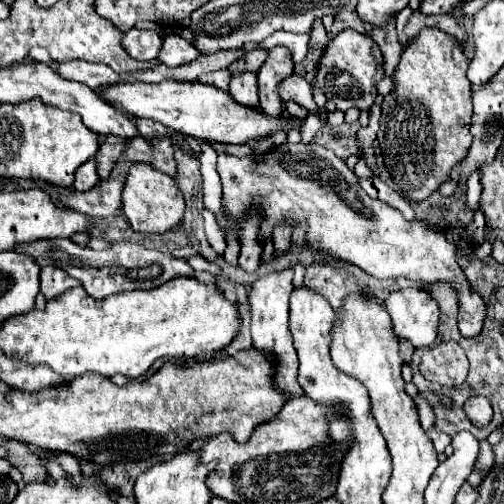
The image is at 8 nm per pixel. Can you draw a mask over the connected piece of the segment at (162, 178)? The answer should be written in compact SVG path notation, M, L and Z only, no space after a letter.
M135 163L129 169L123 197L121 197L121 209L129 221L129 225L139 233L167 233L173 227L177 227L183 219L185 201L183 195L175 183L173 177L167 177L165 173L159 173L155 167L147 163Z

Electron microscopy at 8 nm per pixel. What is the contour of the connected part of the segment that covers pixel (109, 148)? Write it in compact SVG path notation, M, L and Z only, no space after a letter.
M105 137L101 147L95 153L95 163L97 163L97 173L99 173L99 181L105 181L113 169L113 165L117 163L119 155L123 153L123 141L119 137Z

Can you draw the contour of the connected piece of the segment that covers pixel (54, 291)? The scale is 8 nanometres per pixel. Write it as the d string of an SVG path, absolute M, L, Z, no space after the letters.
M41 267L39 281L41 281L41 293L45 295L45 299L57 297L63 291L79 285L77 279L71 279L63 269L57 269L57 267Z

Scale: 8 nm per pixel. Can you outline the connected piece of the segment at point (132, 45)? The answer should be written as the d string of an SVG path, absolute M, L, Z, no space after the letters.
M131 29L123 37L125 51L139 61L153 61L161 49L161 35L153 29Z

